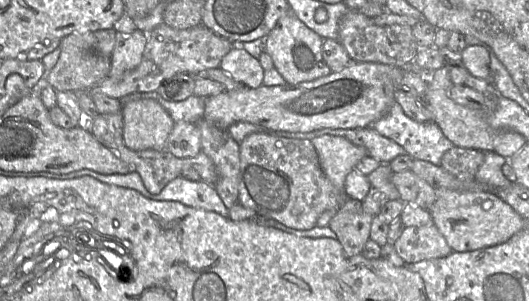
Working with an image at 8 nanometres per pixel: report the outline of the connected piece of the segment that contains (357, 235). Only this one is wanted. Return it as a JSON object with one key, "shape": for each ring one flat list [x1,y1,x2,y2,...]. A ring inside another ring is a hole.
{"shape":[[347,198,330,220,329,227,337,235,348,258,362,252,370,238,373,216,364,212,362,202]]}

